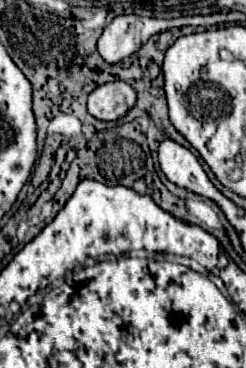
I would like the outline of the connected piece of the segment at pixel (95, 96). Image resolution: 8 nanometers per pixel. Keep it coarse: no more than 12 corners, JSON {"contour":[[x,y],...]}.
{"contour":[[125,82],[97,86],[87,100],[103,122],[123,118],[135,104]]}

